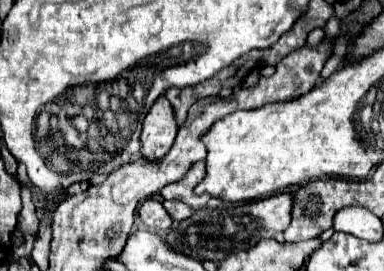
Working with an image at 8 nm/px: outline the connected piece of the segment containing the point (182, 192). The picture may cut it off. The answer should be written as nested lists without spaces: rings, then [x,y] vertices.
[[[197,162],[185,174],[185,178],[171,182],[163,190],[159,190],[159,196],[165,198],[165,200],[183,200],[191,208],[203,208],[203,206],[207,206],[211,196],[195,196],[195,192],[193,192],[197,182],[201,182],[203,174],[205,174],[205,162]]]

